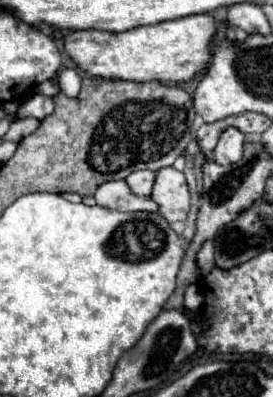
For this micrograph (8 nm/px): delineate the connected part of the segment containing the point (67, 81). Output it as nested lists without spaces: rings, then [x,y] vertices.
[[[65,68],[59,74],[59,88],[69,98],[75,98],[79,94],[79,88],[81,88],[81,76],[73,68]]]

